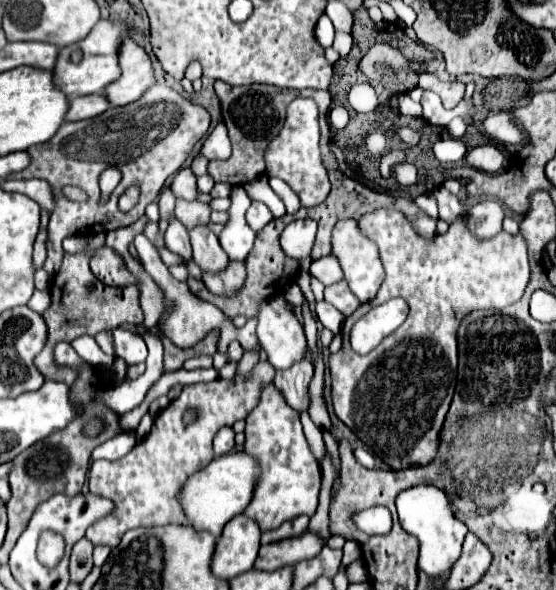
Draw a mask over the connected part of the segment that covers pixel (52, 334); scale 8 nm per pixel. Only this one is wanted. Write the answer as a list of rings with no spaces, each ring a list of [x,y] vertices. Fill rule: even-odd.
[[[98,233],[89,237],[88,249],[79,254],[65,254],[61,270],[53,278],[51,286],[51,306],[43,314],[47,328],[49,328],[49,340],[43,352],[35,358],[35,366],[39,372],[55,382],[71,384],[77,378],[77,372],[73,368],[59,368],[53,362],[53,348],[57,342],[65,340],[71,342],[77,336],[83,334],[97,334],[101,330],[115,330],[119,324],[141,324],[143,322],[143,310],[139,304],[139,288],[137,286],[125,286],[125,288],[111,288],[101,284],[93,272],[89,270],[89,258],[93,252],[105,245],[105,233]]]

